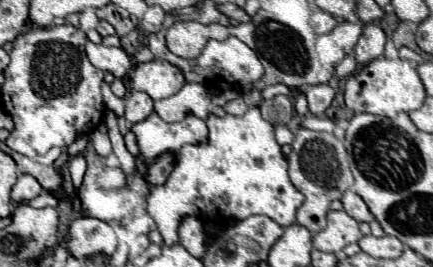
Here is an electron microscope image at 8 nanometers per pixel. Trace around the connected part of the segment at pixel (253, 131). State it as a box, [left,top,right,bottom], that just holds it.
[147,107,305,245]

